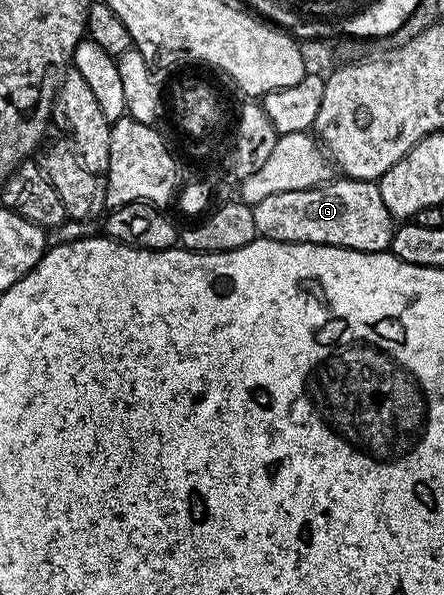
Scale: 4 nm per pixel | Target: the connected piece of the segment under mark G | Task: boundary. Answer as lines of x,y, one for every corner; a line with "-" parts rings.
346,176
336,177
322,186
265,196
265,200
251,206
251,211
255,233
260,238
340,246
366,254
384,253
391,245
396,227
389,208
385,208
385,200
381,200
378,181

